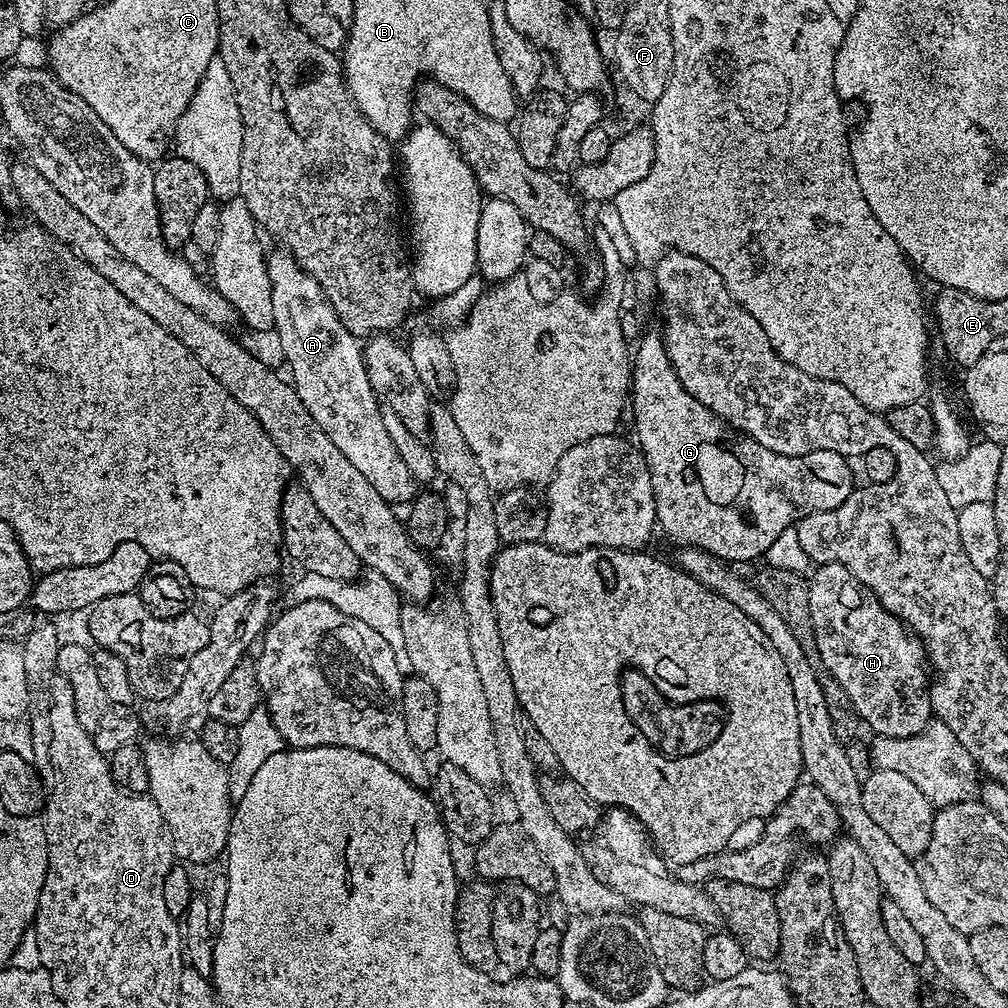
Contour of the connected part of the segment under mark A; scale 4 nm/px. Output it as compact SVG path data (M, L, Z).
M269 251L266 256L273 300L273 322L278 338L282 338L286 368L287 371L292 371L290 380L298 398L302 398L302 406L310 410L310 418L314 418L314 422L318 422L318 426L322 426L322 430L330 434L330 442L334 442L334 446L338 446L338 450L346 454L346 462L350 462L368 479L370 486L374 486L374 490L382 494L386 503L394 505L411 501L417 495L418 480L412 475L410 466L406 466L402 455L395 448L389 425L384 425L385 413L370 386L361 341L350 330L346 330L334 306L330 306L326 294L321 290L320 283L306 270L302 270L289 252L279 251Z

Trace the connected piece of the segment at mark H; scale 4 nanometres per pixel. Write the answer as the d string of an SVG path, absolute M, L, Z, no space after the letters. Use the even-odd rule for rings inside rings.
M821 564L808 580L812 637L816 639L816 656L824 663L823 671L832 676L846 690L856 715L873 728L876 736L910 738L919 736L929 720L933 719L932 700L928 697L930 665L919 636L890 614L865 584L858 582L850 570L841 564Z

